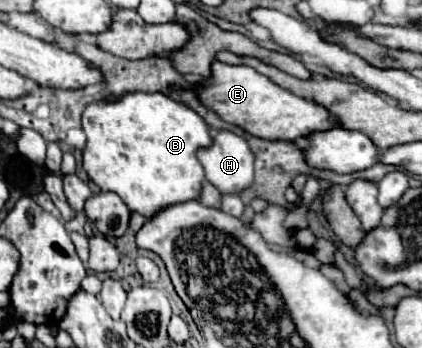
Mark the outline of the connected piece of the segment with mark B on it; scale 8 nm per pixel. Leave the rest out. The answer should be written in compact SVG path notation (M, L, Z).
M128 92L114 100L90 102L82 112L82 130L88 138L82 154L82 164L90 180L102 190L116 192L132 212L150 218L170 204L194 200L200 196L204 168L196 158L196 150L210 146L212 138L208 124L184 102L178 102L162 92Z

